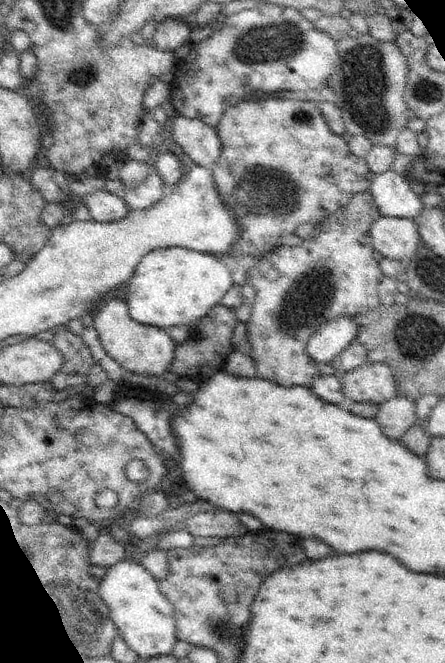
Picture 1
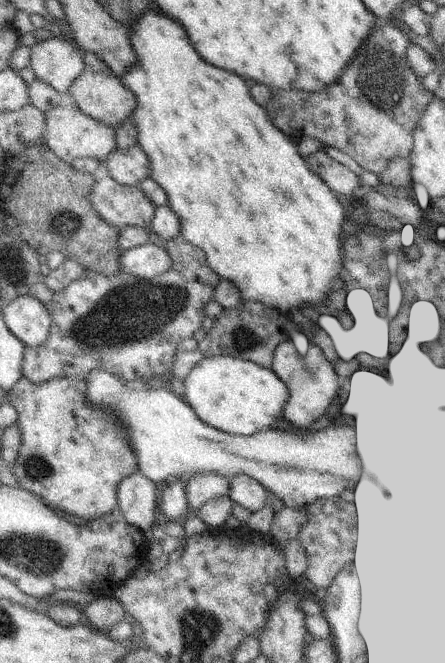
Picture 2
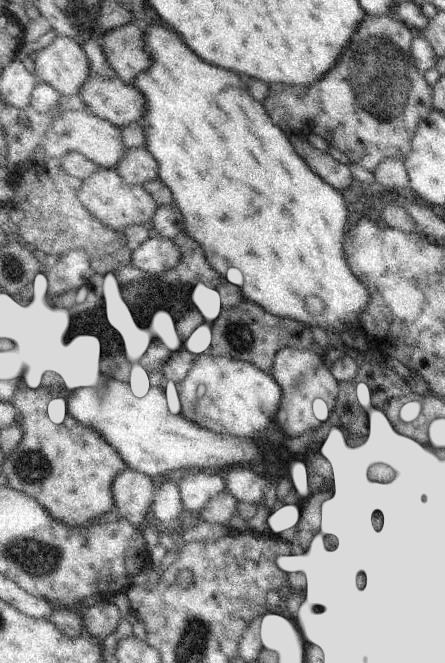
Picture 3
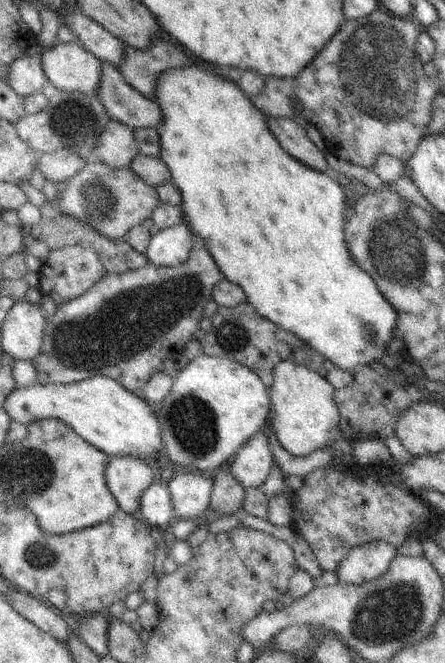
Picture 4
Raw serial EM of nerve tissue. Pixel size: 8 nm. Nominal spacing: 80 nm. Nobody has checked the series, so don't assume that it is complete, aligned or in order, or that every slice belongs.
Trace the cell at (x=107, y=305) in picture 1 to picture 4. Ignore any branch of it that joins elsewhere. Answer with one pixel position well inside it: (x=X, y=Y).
(x=304, y=418)

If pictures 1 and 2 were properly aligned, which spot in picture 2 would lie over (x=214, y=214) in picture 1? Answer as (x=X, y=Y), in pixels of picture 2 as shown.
(x=167, y=435)

